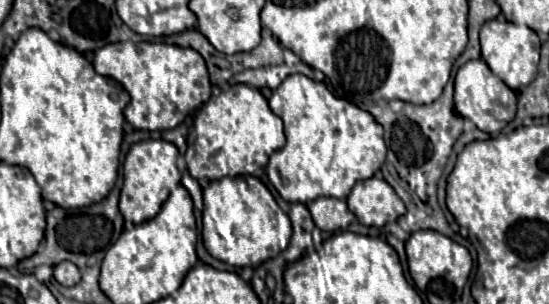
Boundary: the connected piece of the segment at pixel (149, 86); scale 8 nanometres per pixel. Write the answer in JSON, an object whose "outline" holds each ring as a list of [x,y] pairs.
{"outline":[[[118,42],[100,48],[92,64],[98,74],[114,78],[126,88],[130,102],[124,116],[136,130],[172,130],[182,124],[192,110],[208,102],[212,94],[204,58],[192,48],[152,42]]]}

